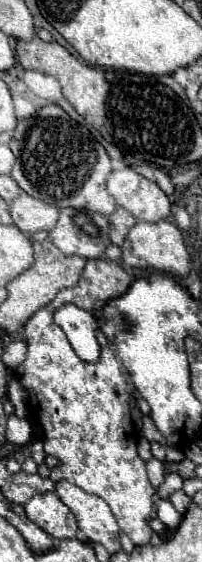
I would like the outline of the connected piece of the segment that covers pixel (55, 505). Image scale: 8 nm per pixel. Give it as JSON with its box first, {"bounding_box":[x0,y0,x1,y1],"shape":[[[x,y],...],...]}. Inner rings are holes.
{"bounding_box":[23,491,77,539],"shape":[[[55,491],[51,493],[37,493],[23,505],[27,517],[35,521],[47,535],[53,539],[75,539],[77,537],[77,523],[73,513],[63,505]]]}

